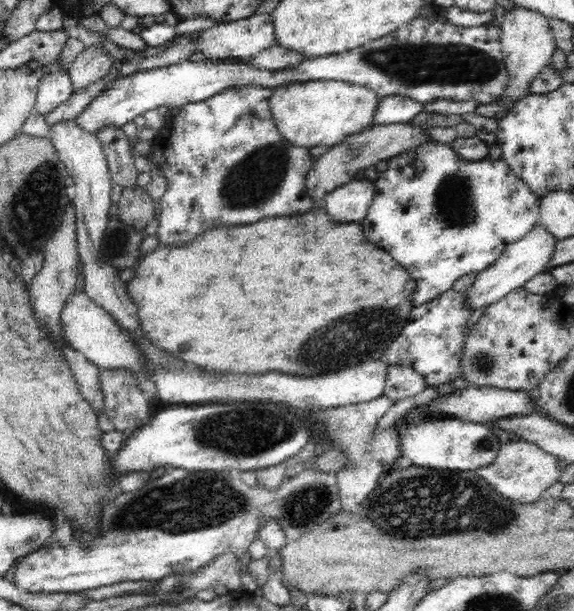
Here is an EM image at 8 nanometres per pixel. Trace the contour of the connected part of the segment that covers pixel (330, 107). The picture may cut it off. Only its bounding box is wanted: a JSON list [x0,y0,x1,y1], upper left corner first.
[272,81,379,148]

